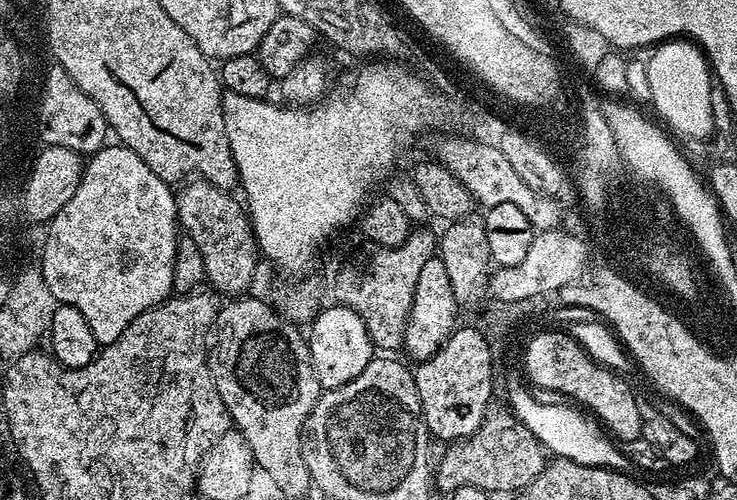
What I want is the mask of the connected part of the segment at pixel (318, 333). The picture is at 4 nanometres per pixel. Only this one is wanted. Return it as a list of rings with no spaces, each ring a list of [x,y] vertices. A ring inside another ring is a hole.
[[[343,306],[331,307],[321,307],[311,321],[312,329],[306,332],[314,374],[324,390],[346,386],[346,382],[358,378],[374,358],[374,345],[370,334],[366,334],[366,322],[362,322],[354,310]]]

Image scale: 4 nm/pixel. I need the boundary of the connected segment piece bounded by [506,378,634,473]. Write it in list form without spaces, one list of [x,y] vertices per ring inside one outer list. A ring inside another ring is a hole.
[[[516,378],[508,381],[506,404],[507,407],[512,409],[512,413],[539,438],[540,443],[544,445],[549,453],[564,456],[567,460],[573,460],[579,464],[592,464],[595,468],[612,468],[615,472],[627,473],[633,471],[634,467],[631,461],[620,453],[617,445],[602,431],[601,425],[595,419],[585,415],[583,411],[577,410],[567,403],[564,403],[565,405],[543,404],[542,401],[535,400],[516,381]],[[567,406],[573,409],[567,408]],[[575,410],[581,413],[575,412]]]

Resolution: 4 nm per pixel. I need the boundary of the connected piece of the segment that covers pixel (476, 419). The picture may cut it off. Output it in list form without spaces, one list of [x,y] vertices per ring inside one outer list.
[[[460,326],[429,360],[415,369],[420,413],[424,415],[424,424],[435,439],[437,436],[443,442],[465,440],[480,429],[494,399],[492,358],[490,346],[479,327]]]

